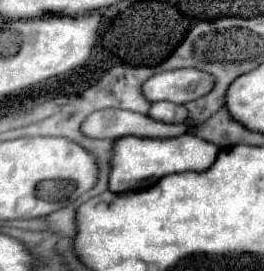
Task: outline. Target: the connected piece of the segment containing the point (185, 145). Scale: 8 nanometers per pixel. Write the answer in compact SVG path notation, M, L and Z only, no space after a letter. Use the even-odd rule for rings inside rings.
M184 134L176 138L152 140L138 136L124 136L116 140L114 156L112 156L112 174L110 174L110 190L112 192L128 192L140 190L156 184L156 180L176 174L176 172L206 172L212 166L220 148L212 142L206 142L194 134Z

